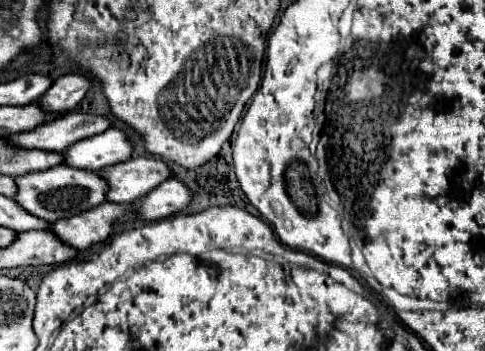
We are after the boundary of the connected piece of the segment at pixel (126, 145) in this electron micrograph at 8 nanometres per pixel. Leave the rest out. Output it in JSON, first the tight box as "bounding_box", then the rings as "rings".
{"bounding_box":[65,128,131,172],"rings":[[[107,128],[101,134],[81,140],[65,150],[65,160],[69,160],[71,168],[97,172],[105,166],[119,164],[131,158],[131,142],[117,128]]]}

